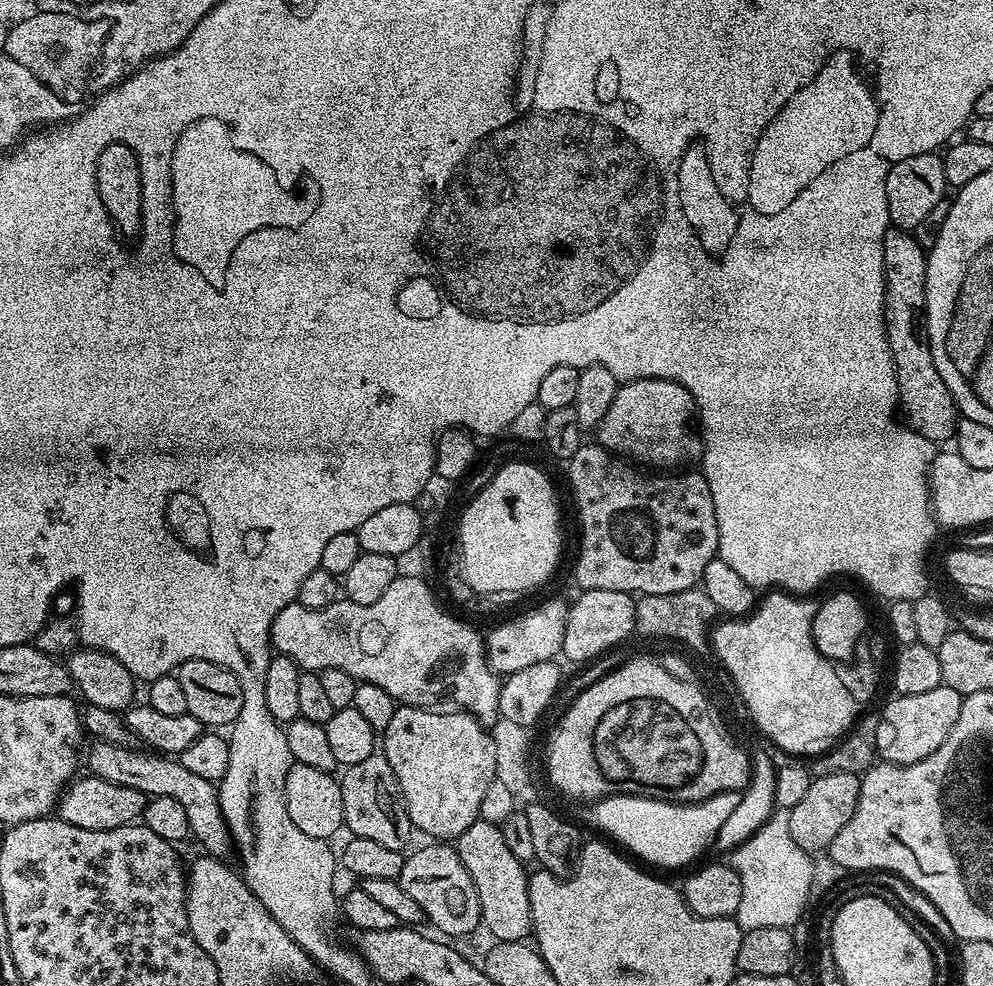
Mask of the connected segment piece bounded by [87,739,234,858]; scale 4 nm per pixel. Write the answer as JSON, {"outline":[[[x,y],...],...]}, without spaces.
{"outline":[[[97,739],[88,752],[87,771],[99,780],[105,780],[118,786],[130,786],[143,792],[145,797],[165,796],[175,798],[186,810],[188,815],[188,831],[191,839],[201,844],[207,855],[224,858],[227,852],[233,851],[232,836],[226,826],[226,818],[222,814],[220,794],[213,781],[201,778],[182,766],[179,759],[163,754],[147,754],[131,752],[131,747],[122,744],[111,744]]]}

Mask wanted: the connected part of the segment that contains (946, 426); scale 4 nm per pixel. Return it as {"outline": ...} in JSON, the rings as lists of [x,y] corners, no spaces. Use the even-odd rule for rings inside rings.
{"outline":[[[889,227],[888,232],[884,236],[884,325],[886,326],[886,334],[890,342],[890,350],[894,358],[894,370],[898,378],[898,401],[899,411],[902,413],[903,419],[909,428],[913,428],[918,434],[922,434],[922,438],[933,442],[941,442],[940,440],[951,441],[956,434],[956,421],[958,419],[958,409],[954,398],[950,394],[950,390],[946,390],[946,382],[942,382],[942,374],[938,374],[938,366],[934,366],[934,354],[930,350],[930,342],[928,341],[928,318],[925,316],[926,310],[926,266],[928,265],[928,253],[916,240],[915,235],[911,231]]]}

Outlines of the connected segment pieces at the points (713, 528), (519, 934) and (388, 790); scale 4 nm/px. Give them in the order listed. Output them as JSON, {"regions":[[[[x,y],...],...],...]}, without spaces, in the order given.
{"regions":[[[[599,442],[581,444],[578,454],[566,461],[566,468],[568,484],[580,511],[580,557],[576,560],[576,580],[581,589],[618,590],[649,596],[678,594],[703,581],[706,566],[717,559],[720,551],[714,498],[703,471],[688,472],[685,476],[653,474],[606,451]]],[[[481,819],[476,820],[456,837],[454,847],[458,858],[462,858],[462,866],[466,866],[466,870],[470,870],[474,878],[474,890],[478,890],[482,924],[490,928],[498,942],[527,941],[532,932],[532,911],[528,893],[529,873],[524,872],[525,861],[514,858],[510,846],[506,846],[506,838],[502,838],[500,825]]],[[[377,750],[364,761],[347,765],[339,773],[338,779],[342,790],[344,828],[350,830],[352,836],[370,838],[389,850],[404,852],[409,847],[408,839],[414,836],[414,829],[398,786],[398,778],[394,778],[394,770],[383,751]]]]}

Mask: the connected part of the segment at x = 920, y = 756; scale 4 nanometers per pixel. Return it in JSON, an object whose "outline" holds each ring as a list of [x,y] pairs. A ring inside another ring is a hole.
{"outline":[[[942,682],[934,690],[925,690],[923,694],[897,695],[895,699],[878,712],[880,721],[876,754],[885,764],[924,760],[934,754],[934,750],[946,742],[946,734],[954,730],[954,722],[958,722],[958,710],[962,710],[964,701],[958,690]]]}

